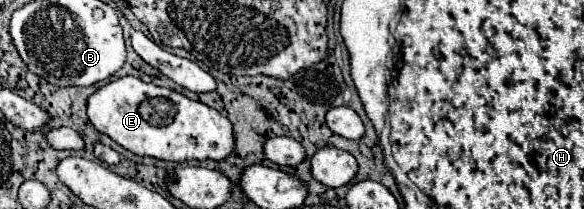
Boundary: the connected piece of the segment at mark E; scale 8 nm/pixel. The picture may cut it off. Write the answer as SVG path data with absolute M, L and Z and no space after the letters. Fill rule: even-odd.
M120 77L92 93L88 117L100 133L136 155L180 163L192 159L222 161L234 151L232 123L224 115L174 89L150 85L136 77Z

